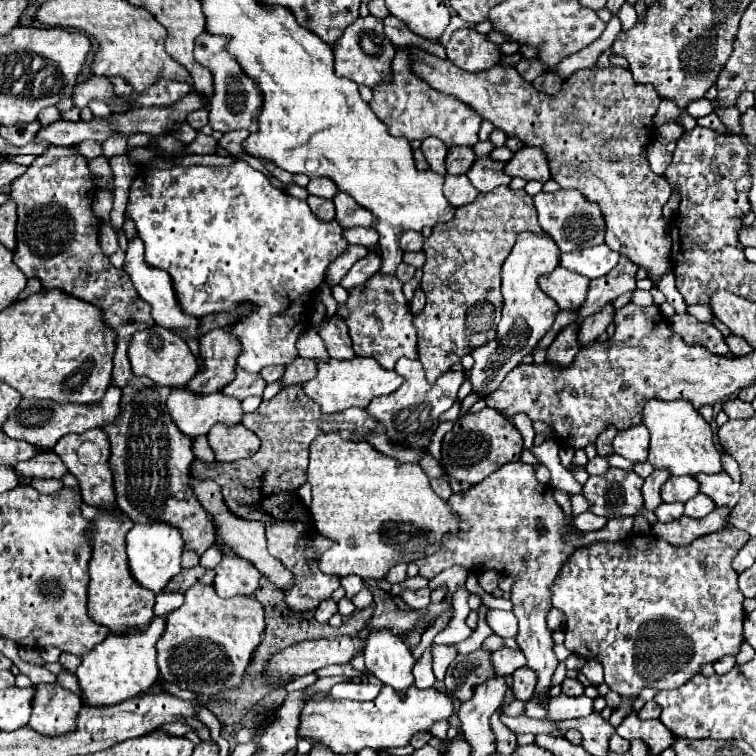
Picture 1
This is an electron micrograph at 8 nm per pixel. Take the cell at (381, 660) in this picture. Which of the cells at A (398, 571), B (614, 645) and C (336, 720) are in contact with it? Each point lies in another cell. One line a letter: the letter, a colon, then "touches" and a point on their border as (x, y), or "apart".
A: apart
B: apart
C: touches (397, 691)

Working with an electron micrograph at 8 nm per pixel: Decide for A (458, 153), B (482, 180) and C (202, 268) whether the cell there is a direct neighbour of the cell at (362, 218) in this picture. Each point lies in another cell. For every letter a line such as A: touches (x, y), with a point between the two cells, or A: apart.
A: apart
B: apart
C: touches (338, 223)

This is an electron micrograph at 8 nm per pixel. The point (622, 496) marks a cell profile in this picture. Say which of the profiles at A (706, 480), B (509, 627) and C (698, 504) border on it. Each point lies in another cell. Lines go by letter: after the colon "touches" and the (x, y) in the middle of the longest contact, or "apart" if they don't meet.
A: apart
B: apart
C: apart

